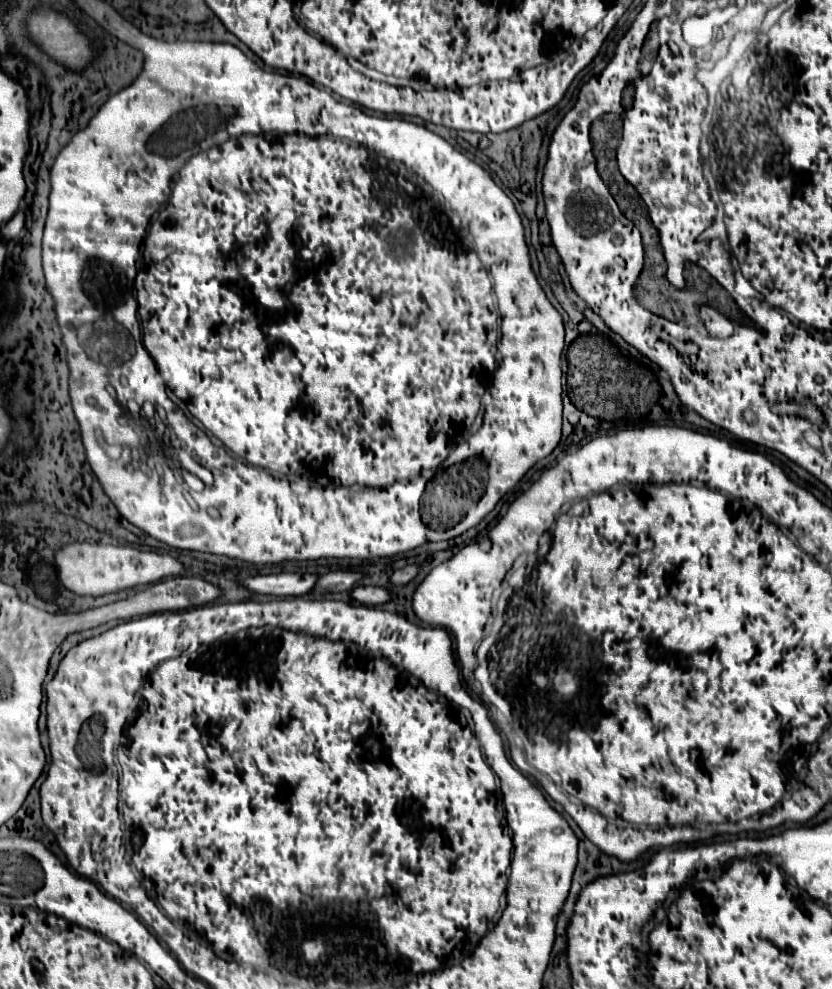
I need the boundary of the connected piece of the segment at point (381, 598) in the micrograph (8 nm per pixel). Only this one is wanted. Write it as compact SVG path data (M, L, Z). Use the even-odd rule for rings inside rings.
M355 586L351 590L351 598L367 604L367 606L375 606L375 604L383 604L389 600L389 592L385 588L377 588L377 586Z

